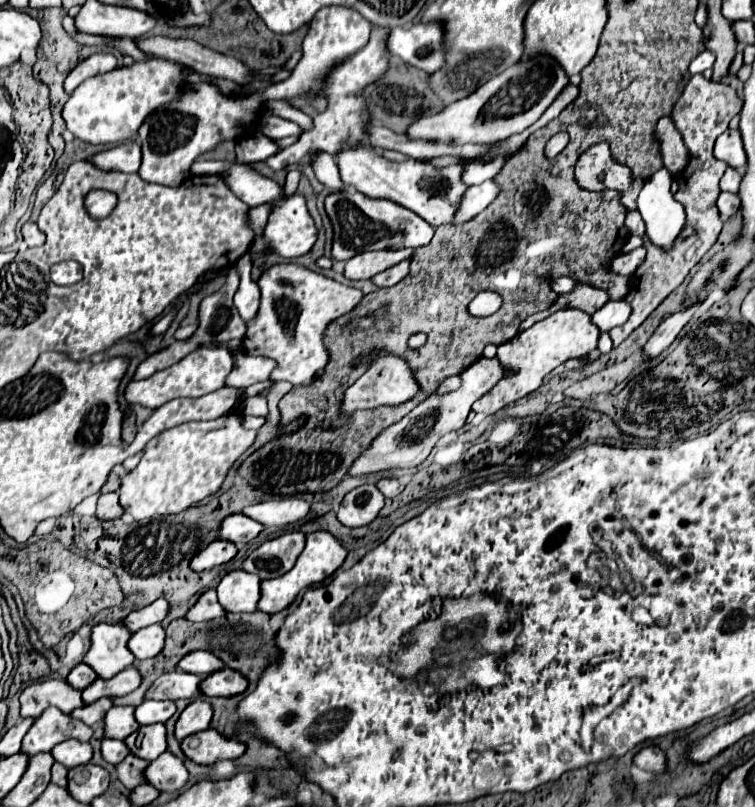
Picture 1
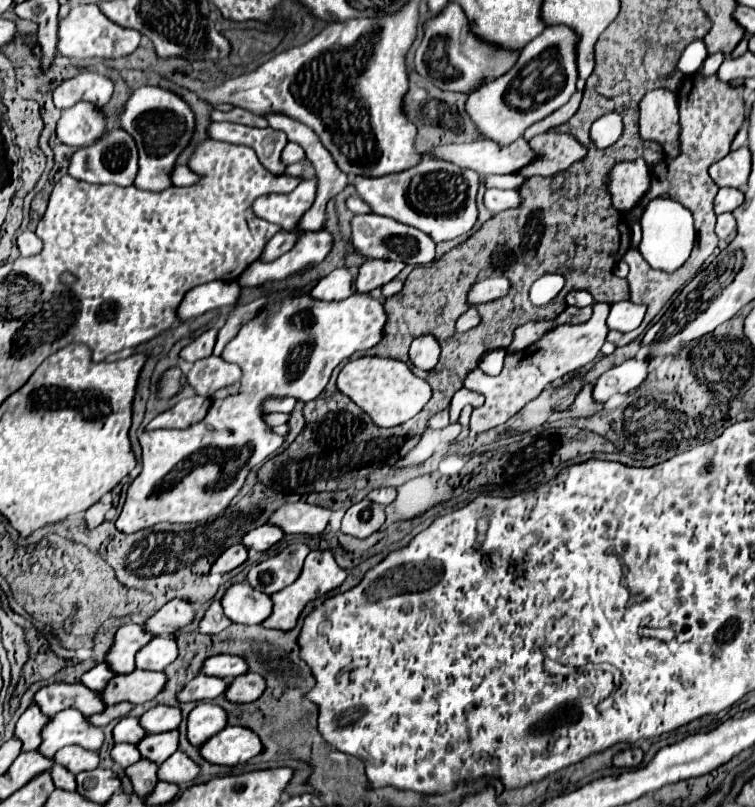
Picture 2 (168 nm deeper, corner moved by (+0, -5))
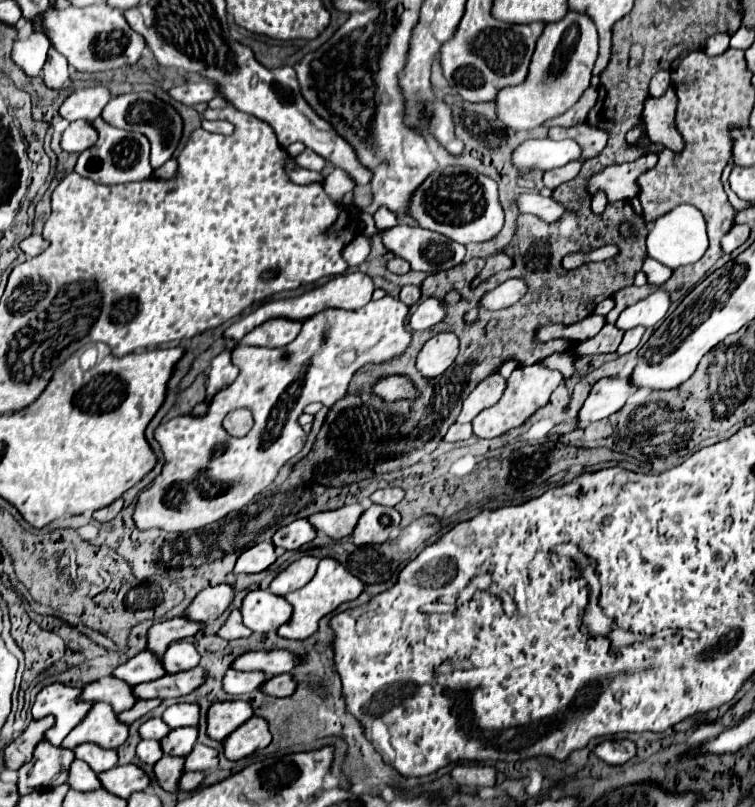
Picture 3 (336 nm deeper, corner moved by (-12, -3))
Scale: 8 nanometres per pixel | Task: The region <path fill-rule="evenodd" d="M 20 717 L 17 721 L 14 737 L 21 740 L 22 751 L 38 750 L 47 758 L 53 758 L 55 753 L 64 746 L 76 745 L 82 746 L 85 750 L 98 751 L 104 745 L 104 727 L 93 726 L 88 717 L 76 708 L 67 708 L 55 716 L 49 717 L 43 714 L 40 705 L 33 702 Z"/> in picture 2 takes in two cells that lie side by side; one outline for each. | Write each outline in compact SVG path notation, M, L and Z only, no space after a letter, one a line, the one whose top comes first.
M33 702L21 714L15 728L14 737L22 742L22 751L38 750L39 745L44 741L44 727L48 725L50 717L43 714L40 705Z
M67 708L50 717L43 731L44 741L38 751L55 757L55 753L64 746L82 746L85 750L98 751L104 745L104 727L93 726L88 717L76 708Z

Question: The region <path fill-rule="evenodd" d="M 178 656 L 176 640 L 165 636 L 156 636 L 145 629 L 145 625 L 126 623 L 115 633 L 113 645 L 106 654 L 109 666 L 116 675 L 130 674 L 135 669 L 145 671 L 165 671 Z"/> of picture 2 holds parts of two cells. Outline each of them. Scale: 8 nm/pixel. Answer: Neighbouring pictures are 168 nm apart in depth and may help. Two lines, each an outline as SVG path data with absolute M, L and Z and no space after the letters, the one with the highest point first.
M126 623L115 633L113 645L110 646L105 661L109 663L116 675L130 674L136 669L136 654L138 650L141 650L145 645L149 645L153 638L155 638L155 635L148 632L145 629L145 625Z
M156 636L149 645L143 646L136 654L136 669L145 671L165 671L178 656L176 640Z

